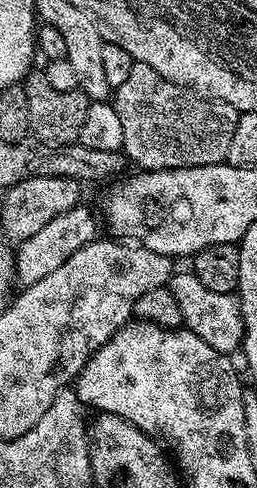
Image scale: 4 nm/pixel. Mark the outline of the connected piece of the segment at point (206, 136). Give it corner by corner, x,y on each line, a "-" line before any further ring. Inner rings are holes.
135,62
128,78
113,89
112,103
124,130
122,152
131,165
147,172
212,166
229,157
239,113
219,100
197,96
176,82
168,82
152,66

